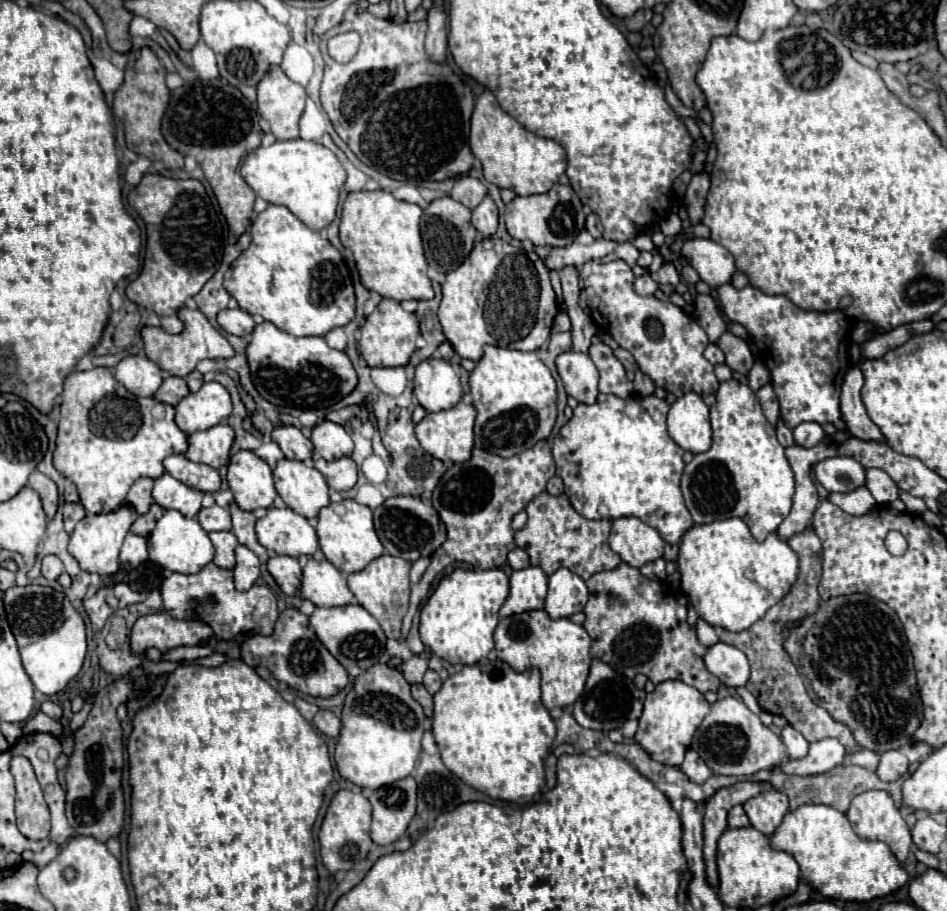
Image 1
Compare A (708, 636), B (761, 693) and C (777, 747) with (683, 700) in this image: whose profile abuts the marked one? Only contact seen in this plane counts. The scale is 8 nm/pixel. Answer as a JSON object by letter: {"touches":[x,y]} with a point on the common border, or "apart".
{"A":"apart","B":"apart","C":{"touches":[699,725]}}

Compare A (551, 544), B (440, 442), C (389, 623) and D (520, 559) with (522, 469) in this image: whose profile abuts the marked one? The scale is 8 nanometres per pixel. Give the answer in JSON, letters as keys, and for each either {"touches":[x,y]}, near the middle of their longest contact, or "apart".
{"A":{"touches":[534,498]},"B":{"touches":[466,460]},"C":{"touches":[406,612]},"D":{"touches":[508,552]}}

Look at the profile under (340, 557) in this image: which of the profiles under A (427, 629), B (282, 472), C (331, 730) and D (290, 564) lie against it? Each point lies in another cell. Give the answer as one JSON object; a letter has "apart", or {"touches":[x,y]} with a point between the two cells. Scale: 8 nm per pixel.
{"A":"apart","B":{"touches":[321,509]},"C":"apart","D":"apart"}

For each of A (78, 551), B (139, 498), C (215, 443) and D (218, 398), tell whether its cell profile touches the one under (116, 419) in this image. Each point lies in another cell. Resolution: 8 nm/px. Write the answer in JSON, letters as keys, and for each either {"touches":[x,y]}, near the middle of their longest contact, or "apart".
{"A":{"touches":[105,512]},"B":{"touches":[134,482]},"C":{"touches":[187,445]},"D":{"touches":[177,424]}}

